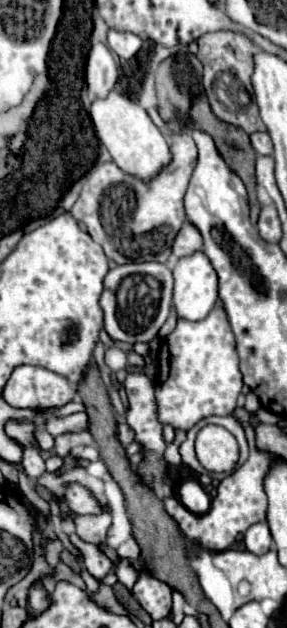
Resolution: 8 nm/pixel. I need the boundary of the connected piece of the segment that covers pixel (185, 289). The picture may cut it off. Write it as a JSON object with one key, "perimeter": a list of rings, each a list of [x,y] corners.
{"perimeter":[[[205,254],[181,258],[173,270],[173,306],[179,320],[203,320],[217,304],[217,274]]]}

